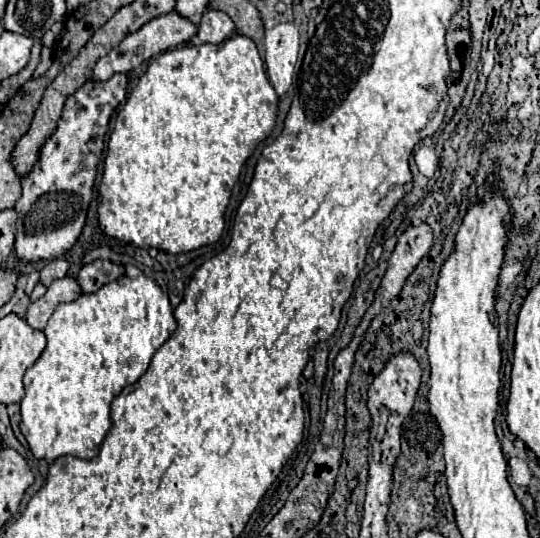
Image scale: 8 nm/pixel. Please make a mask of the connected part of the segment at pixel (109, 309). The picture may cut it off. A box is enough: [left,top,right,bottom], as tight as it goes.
[20,275,177,459]

